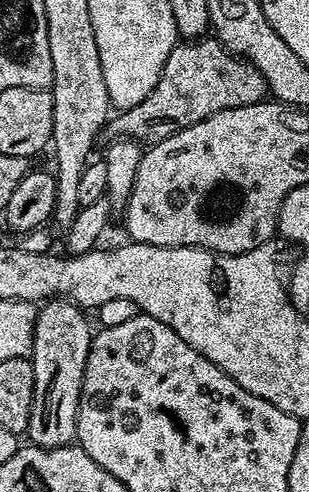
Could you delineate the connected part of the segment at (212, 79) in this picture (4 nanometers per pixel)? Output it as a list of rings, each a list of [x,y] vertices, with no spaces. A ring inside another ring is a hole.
[[[216,38],[178,42],[167,54],[167,62],[163,62],[163,74],[155,82],[155,90],[139,106],[118,111],[103,132],[106,137],[128,138],[142,146],[158,144],[163,138],[171,138],[171,134],[179,134],[179,130],[187,130],[187,126],[195,126],[195,122],[211,118],[211,114],[259,104],[266,96],[263,74],[248,60],[228,52]]]

